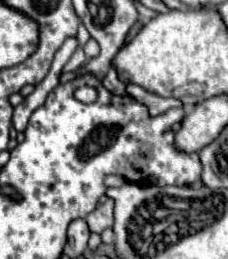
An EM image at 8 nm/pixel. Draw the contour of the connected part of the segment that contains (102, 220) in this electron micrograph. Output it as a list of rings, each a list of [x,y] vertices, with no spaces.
[[[104,198],[104,200],[100,202],[100,206],[86,216],[86,222],[88,222],[90,230],[96,232],[96,234],[102,234],[104,230],[112,228],[112,224],[114,224],[112,210],[114,210],[114,200]]]

